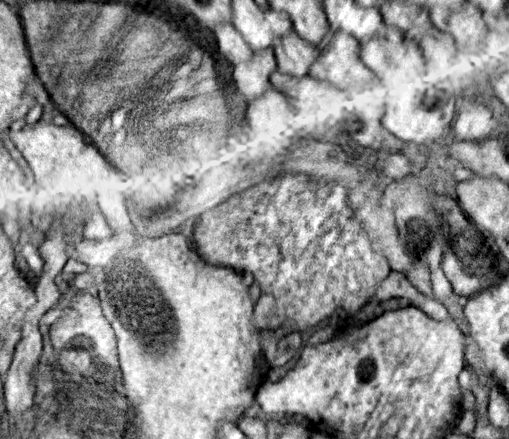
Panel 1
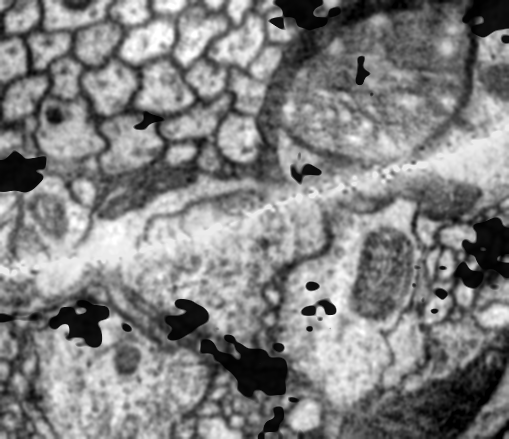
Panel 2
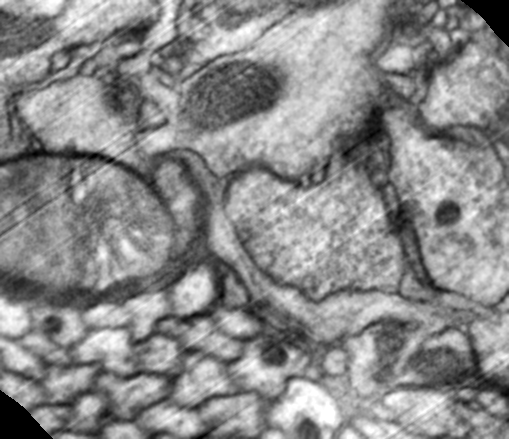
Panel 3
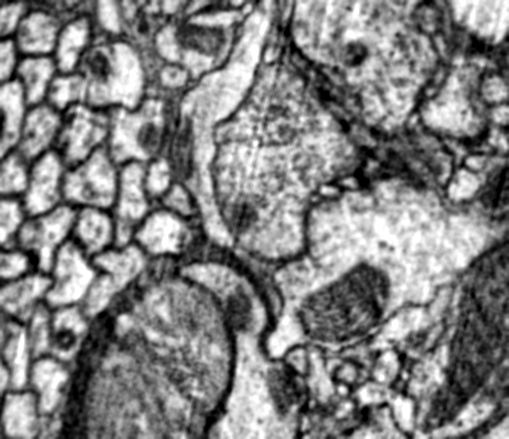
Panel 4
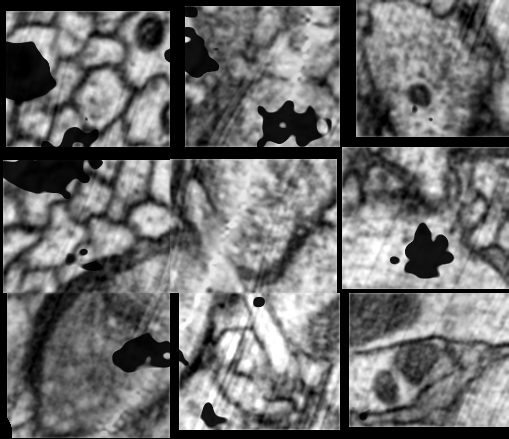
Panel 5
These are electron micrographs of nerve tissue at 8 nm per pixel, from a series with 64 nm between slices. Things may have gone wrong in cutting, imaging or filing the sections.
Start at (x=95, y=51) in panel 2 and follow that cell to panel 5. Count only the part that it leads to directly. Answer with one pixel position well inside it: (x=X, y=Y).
(x=59, y=91)

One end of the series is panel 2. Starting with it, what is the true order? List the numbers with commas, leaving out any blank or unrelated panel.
2, 4, 3, 1, 5

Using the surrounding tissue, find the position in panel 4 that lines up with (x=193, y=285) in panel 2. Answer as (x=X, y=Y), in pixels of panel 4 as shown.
(x=296, y=126)

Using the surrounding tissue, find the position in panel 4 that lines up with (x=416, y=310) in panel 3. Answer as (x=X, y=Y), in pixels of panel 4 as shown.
(x=256, y=34)

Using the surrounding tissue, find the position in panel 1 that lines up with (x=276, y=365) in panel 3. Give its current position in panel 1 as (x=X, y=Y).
(x=362, y=120)

